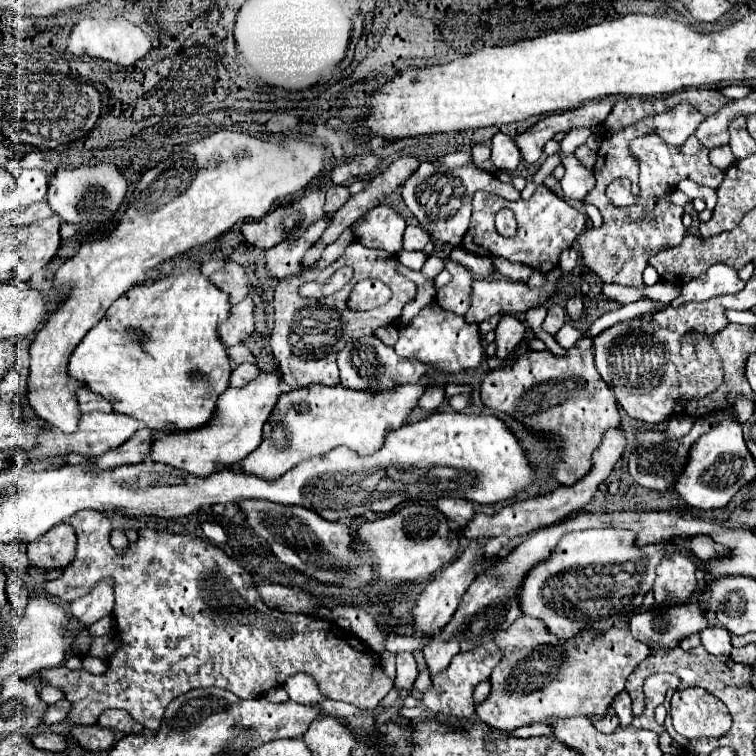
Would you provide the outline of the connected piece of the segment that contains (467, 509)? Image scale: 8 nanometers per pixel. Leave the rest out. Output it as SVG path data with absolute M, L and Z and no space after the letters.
M440 499L438 501L438 509L448 517L448 521L452 521L456 527L466 527L470 517L474 515L474 507L470 501L464 499Z

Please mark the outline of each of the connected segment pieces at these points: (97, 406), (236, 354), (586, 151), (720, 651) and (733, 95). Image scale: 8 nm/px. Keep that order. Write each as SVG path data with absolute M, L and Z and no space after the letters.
M86 385L76 391L76 399L78 399L78 405L80 405L82 413L90 413L90 411L112 413L112 405L102 395L96 395L94 391L90 391Z
M244 343L230 347L230 349L228 349L228 357L230 357L230 367L232 367L232 369L236 369L240 363L246 363L246 361L248 361L248 363L256 363L254 355L250 353L250 349L248 349Z
M583 144L575 150L574 154L586 168L593 170L597 159L595 152L591 151L588 147L586 147L586 145Z
M724 627L702 629L700 639L702 639L702 645L706 647L706 651L712 655L730 655L730 651L732 651L730 633Z
M726 85L720 89L720 95L726 97L726 99L738 99L738 97L746 97L748 95L748 87L742 87L742 85Z

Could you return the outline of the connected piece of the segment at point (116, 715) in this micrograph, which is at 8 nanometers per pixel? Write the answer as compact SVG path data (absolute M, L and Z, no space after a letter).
M108 709L100 715L98 725L114 729L114 731L122 731L122 733L142 733L142 725L138 725L126 711L120 709Z

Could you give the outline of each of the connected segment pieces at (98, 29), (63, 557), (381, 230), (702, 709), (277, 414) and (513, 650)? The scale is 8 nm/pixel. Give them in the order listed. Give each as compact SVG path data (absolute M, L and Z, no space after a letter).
M118 17L118 19L82 19L70 33L68 39L68 51L72 55L88 55L94 59L104 59L116 65L134 65L138 59L142 59L150 51L150 39L144 35L144 31L130 21Z
M68 523L52 527L44 537L28 543L28 559L36 569L64 569L74 561L76 535Z
M378 205L368 211L354 225L354 239L368 249L384 249L398 253L402 249L402 235L406 221L400 213L386 205Z
M700 687L676 691L672 695L670 715L674 729L686 739L720 737L732 727L726 705Z
M422 377L418 383L396 385L396 389L384 389L380 393L344 389L342 385L308 385L304 389L288 391L278 399L278 405L264 425L264 441L240 465L248 475L278 479L300 461L326 455L340 445L358 455L376 453L382 447L388 427L402 427L406 417L410 417L412 409L418 405L424 389L432 383L430 377Z
M520 615L508 629L500 631L496 635L496 643L502 651L502 661L496 665L492 671L492 691L490 695L476 703L476 715L490 727L500 729L500 731L514 731L518 727L542 721L550 723L550 717L576 717L576 715L586 715L586 717L604 717L604 711L608 711L612 699L624 691L628 675L638 667L640 661L648 657L648 647L640 643L638 639L632 637L630 629L618 629L612 627L602 635L588 635L570 639L570 641L560 641L558 637L552 637L544 623Z

